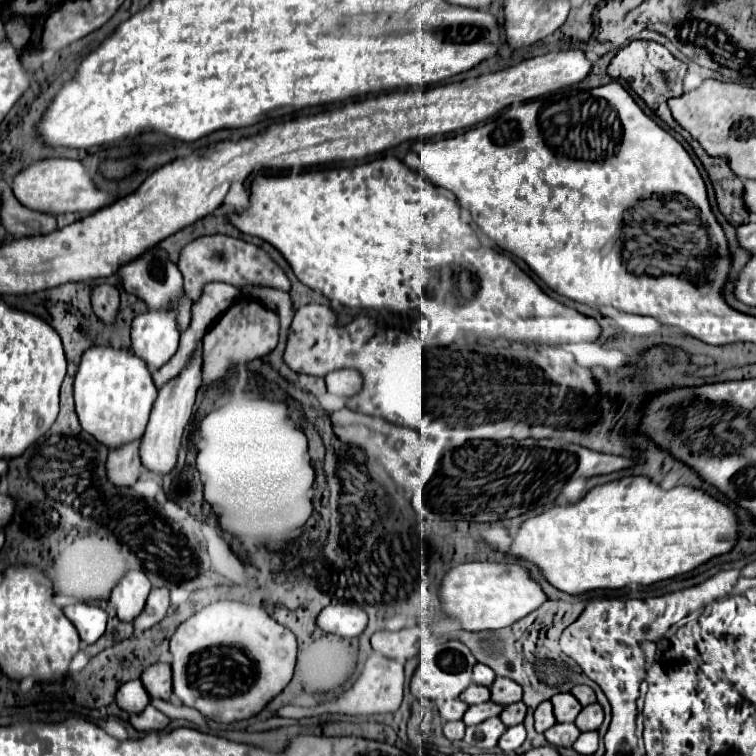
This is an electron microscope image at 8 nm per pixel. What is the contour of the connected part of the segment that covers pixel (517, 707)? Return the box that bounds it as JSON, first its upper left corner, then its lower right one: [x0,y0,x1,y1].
[499,701,527,727]

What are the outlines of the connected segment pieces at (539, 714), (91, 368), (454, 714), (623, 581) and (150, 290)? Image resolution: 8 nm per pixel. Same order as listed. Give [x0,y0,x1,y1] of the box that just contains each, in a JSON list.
[[535,701,557,733],[75,345,157,447],[439,699,467,721],[509,475,737,593],[117,245,191,331]]

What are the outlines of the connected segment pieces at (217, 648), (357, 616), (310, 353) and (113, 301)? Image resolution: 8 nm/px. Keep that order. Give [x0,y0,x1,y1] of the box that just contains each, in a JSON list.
[[171,601,297,723],[317,605,367,637],[285,305,371,377],[91,285,119,323]]

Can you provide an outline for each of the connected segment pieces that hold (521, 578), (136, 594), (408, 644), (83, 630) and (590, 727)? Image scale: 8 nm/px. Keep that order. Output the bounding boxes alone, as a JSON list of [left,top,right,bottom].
[[441,563,547,631],[109,571,151,623],[371,627,419,663],[63,603,107,643],[575,703,603,731]]

